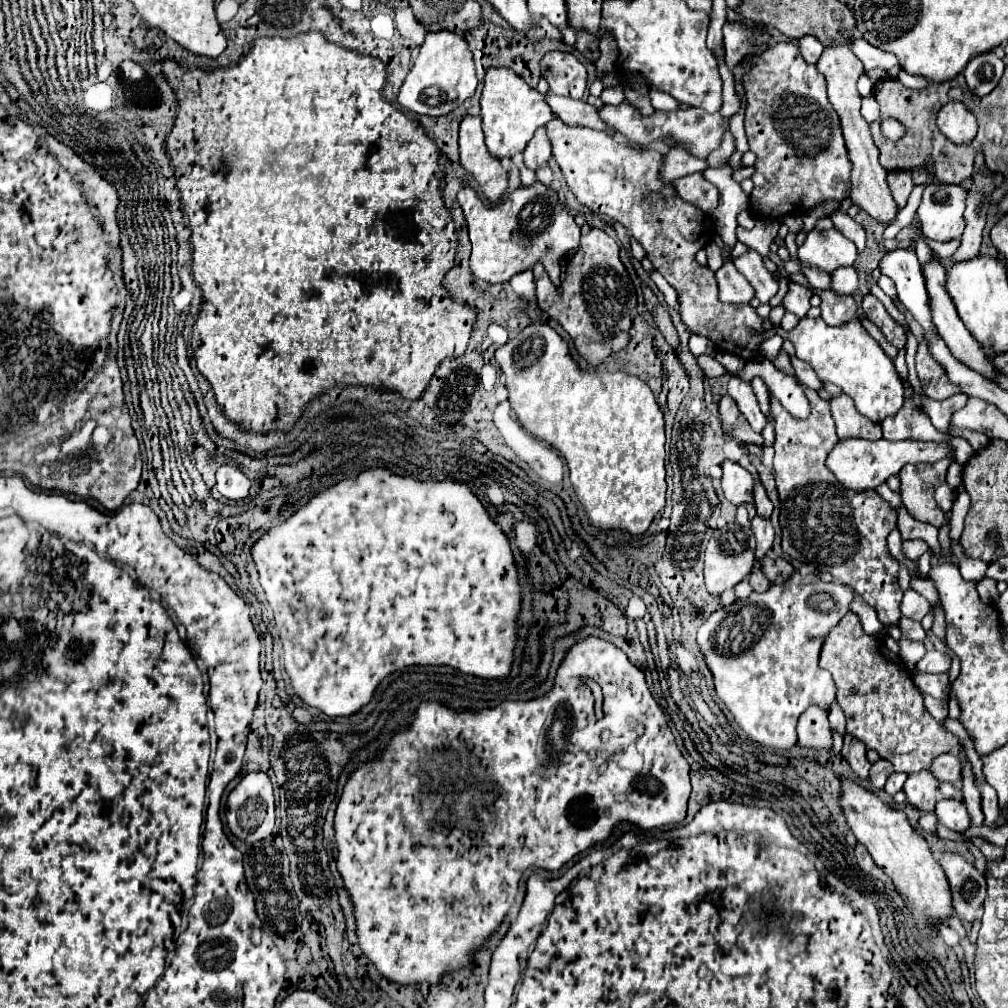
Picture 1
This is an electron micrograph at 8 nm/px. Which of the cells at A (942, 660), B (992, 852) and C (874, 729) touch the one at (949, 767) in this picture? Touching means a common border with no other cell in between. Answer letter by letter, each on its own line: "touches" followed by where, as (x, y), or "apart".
A: apart
B: apart
C: touches (940, 755)

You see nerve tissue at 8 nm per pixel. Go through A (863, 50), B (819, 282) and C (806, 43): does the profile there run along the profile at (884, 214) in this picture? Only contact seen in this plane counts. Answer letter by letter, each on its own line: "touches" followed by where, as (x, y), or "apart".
A: touches (858, 58)
B: apart
C: touches (820, 55)

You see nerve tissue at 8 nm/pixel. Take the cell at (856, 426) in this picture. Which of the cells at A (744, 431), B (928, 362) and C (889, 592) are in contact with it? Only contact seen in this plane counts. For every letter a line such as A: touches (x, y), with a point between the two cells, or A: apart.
A: apart
B: apart
C: touches (833, 420)

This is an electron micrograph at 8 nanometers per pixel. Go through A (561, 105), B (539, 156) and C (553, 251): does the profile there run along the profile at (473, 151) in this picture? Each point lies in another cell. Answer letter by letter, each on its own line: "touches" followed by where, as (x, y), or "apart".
A: apart
B: apart
C: touches (499, 200)

